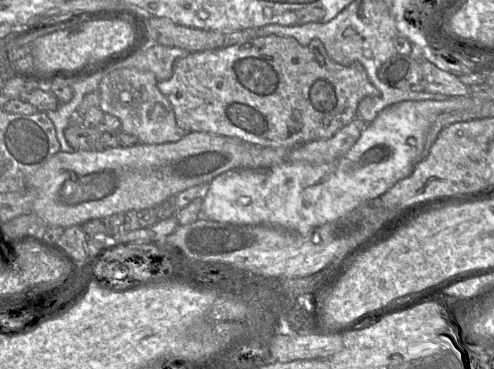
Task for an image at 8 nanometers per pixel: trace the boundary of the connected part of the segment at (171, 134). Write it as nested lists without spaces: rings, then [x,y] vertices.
[[[119,69],[105,75],[99,83],[99,109],[119,119],[121,130],[138,139],[139,144],[161,145],[175,143],[185,136],[180,129],[169,102],[156,86],[157,80],[150,71]]]

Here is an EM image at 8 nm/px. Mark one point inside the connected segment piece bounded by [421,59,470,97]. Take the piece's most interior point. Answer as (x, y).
(437, 81)

